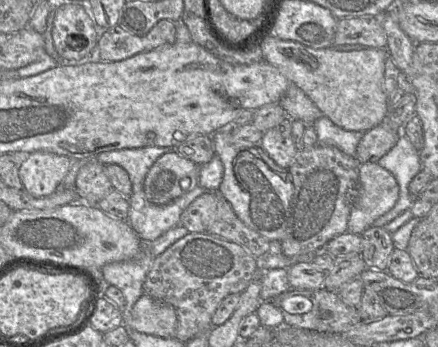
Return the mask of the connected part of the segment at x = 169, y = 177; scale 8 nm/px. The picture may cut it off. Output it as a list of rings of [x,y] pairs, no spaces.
[[[177,152],[159,157],[148,171],[143,189],[146,199],[155,205],[167,205],[195,189],[199,166]]]

